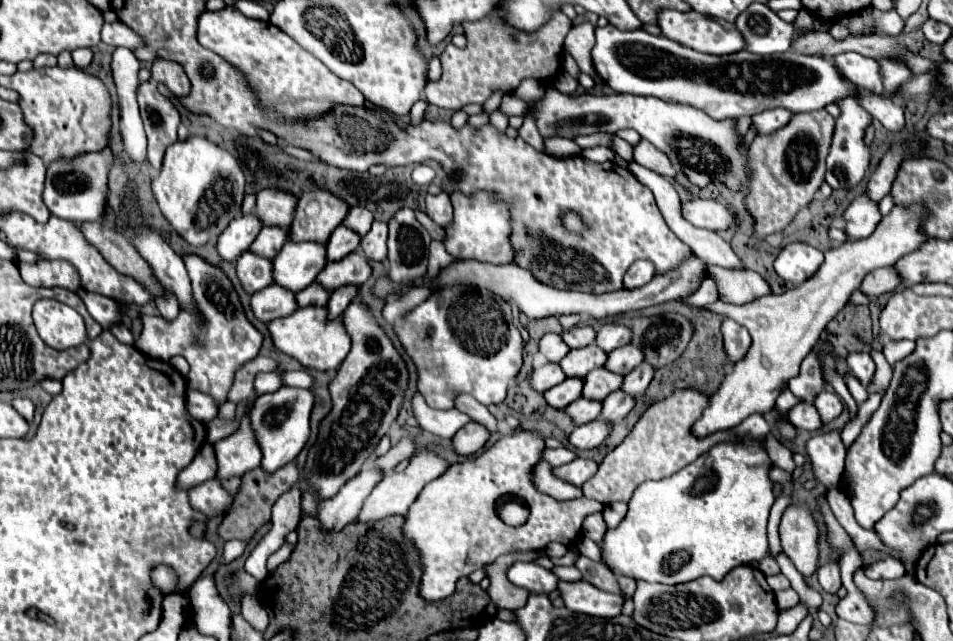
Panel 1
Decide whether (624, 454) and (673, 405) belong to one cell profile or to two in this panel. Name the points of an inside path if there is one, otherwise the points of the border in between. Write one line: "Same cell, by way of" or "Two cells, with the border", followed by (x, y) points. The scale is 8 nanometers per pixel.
Same cell, by way of (654, 438)

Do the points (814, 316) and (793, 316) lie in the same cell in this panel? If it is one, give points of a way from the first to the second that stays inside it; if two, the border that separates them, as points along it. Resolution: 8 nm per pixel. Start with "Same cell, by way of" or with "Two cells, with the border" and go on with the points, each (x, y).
Same cell, by way of (804, 316)

